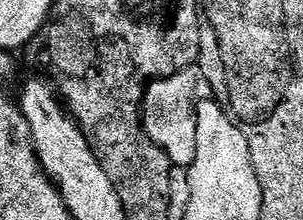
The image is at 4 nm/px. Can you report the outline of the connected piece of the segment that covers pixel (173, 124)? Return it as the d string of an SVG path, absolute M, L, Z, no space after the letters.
M196 68L183 70L169 78L158 78L149 82L145 89L142 107L144 131L153 144L166 152L173 166L187 168L194 164L194 156L198 152L196 104L202 98L200 90L208 90L208 81Z

